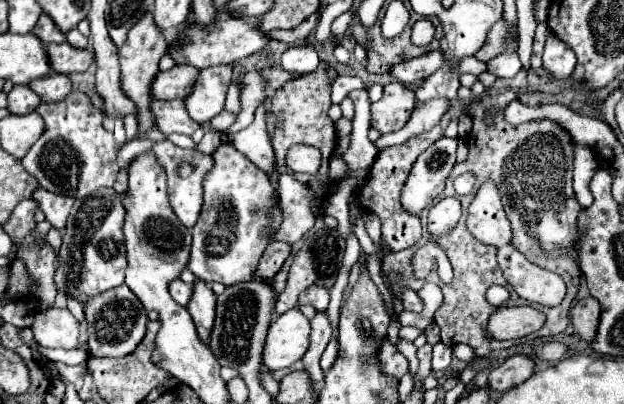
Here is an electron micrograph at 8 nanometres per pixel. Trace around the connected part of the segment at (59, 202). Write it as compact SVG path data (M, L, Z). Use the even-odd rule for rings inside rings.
M39 187L37 191L33 191L31 197L37 201L39 209L45 213L45 219L55 229L63 231L63 223L67 221L67 215L69 215L71 205L73 205L75 199L71 199L67 195L55 195L55 193L51 193L51 191L43 189L43 187Z

